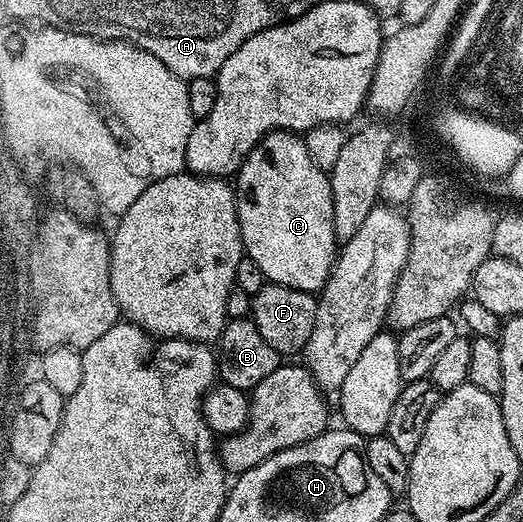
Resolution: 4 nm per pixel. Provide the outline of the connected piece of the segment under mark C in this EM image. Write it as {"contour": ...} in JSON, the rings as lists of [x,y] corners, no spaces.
{"contour":[[[273,130],[256,148],[252,148],[238,170],[236,181],[238,223],[245,257],[258,265],[258,272],[266,277],[267,283],[275,282],[297,290],[321,291],[334,271],[340,246],[334,236],[330,175],[312,164],[305,137],[288,130]]]}

